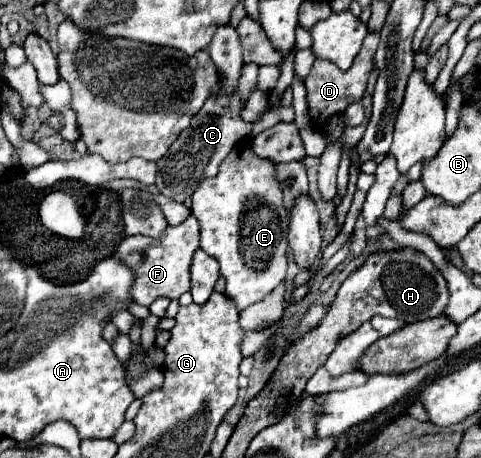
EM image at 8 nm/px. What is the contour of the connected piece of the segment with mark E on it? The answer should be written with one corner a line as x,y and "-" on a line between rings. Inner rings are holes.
236,146
232,154
220,164
220,172
214,178
206,178
196,194
192,194
192,214
202,226
202,250
218,260
220,274
226,278
224,294
236,304
238,312
250,304
260,302
270,294
286,276
286,250
288,250
288,212
280,202
280,186
272,174
274,162
258,158
250,146

